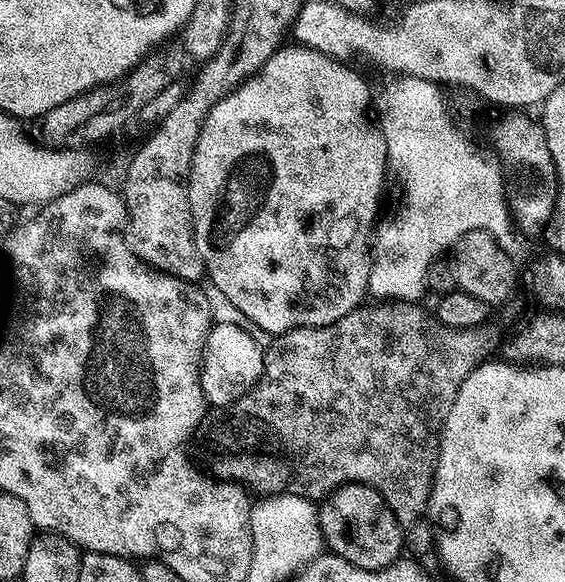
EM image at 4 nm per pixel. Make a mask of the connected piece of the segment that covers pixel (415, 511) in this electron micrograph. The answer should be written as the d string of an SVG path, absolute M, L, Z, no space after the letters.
M382 301L377 306L362 305L352 310L343 320L335 320L335 324L326 326L304 326L288 330L286 334L276 335L270 346L264 347L265 363L261 378L242 398L238 398L232 406L218 409L210 413L207 420L193 432L191 446L201 453L201 458L210 466L212 477L217 480L228 480L244 486L246 490L257 496L271 494L294 494L310 500L324 500L334 490L344 486L346 482L361 482L365 486L375 488L379 496L395 512L395 520L399 520L405 532L405 546L413 556L425 554L434 549L435 538L429 535L430 523L426 521L429 512L429 497L433 487L433 477L437 471L437 462L441 456L441 430L445 427L447 416L451 412L451 404L455 404L455 396L465 383L465 377L477 366L477 352L481 348L478 336L472 330L452 330L438 322L432 313L429 314L417 302Z

